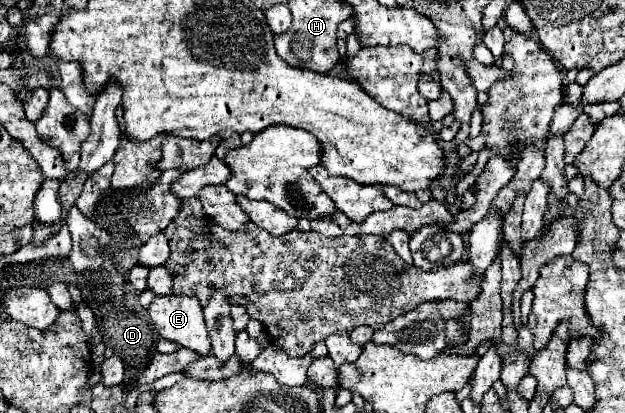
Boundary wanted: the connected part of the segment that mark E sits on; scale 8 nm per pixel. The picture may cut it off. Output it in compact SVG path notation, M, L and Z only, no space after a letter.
M157 296L148 313L162 338L189 348L199 356L209 356L211 340L197 298Z

